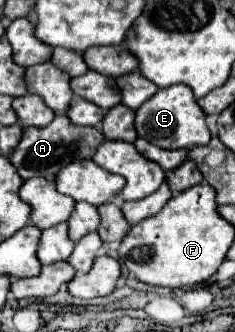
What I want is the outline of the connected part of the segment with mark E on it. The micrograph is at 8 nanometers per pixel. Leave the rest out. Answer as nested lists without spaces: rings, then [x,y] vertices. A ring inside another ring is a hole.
[[[185,84],[161,88],[155,96],[143,102],[135,112],[135,130],[141,138],[149,140],[153,146],[165,150],[209,144],[211,140],[211,132],[205,124],[205,112],[199,108],[195,96],[191,96],[191,88],[187,88]]]

